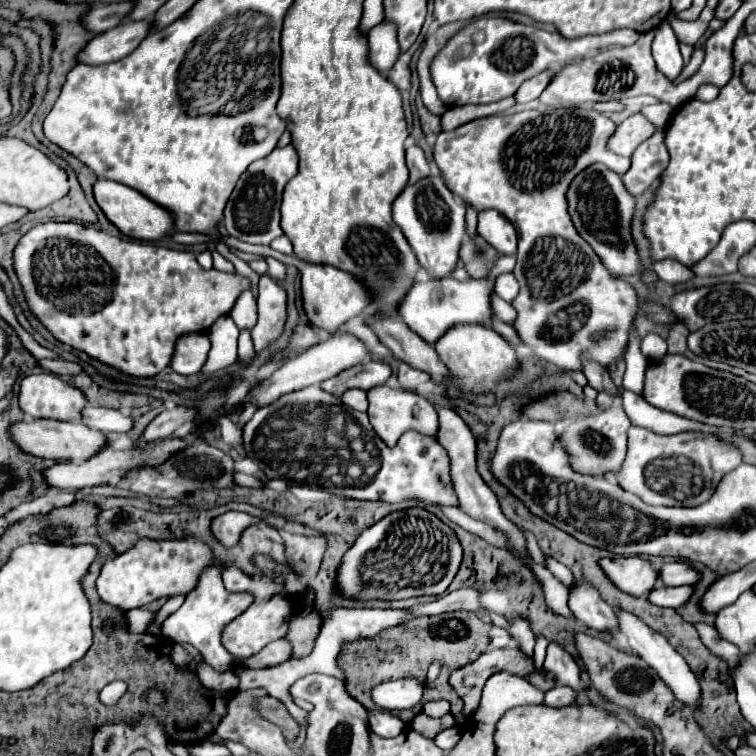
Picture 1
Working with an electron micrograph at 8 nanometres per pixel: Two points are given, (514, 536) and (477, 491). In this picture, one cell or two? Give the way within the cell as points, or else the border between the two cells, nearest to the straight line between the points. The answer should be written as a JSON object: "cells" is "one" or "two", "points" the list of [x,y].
{"cells":"one","points":[[491,513]]}

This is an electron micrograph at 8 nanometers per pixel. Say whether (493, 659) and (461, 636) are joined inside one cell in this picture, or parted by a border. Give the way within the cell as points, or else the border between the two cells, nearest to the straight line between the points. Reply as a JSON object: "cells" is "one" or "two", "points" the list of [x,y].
{"cells":"two","points":[[467,717],[464,712],[464,701],[450,686],[449,675],[454,670],[475,662],[489,649]]}

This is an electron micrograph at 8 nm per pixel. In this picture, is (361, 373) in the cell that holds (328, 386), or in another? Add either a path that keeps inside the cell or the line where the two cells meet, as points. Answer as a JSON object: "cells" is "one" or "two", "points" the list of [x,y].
{"cells":"one","points":[[345,382]]}

